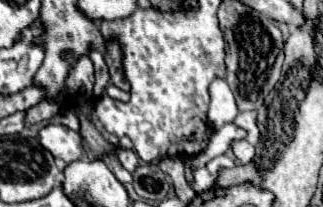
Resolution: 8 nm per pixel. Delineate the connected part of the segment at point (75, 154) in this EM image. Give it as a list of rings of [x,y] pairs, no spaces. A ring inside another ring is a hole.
[[[49,124],[43,130],[39,130],[39,133],[45,141],[52,161],[55,161],[53,156],[61,158],[67,164],[83,158],[83,144],[79,132],[73,132],[61,124]]]

